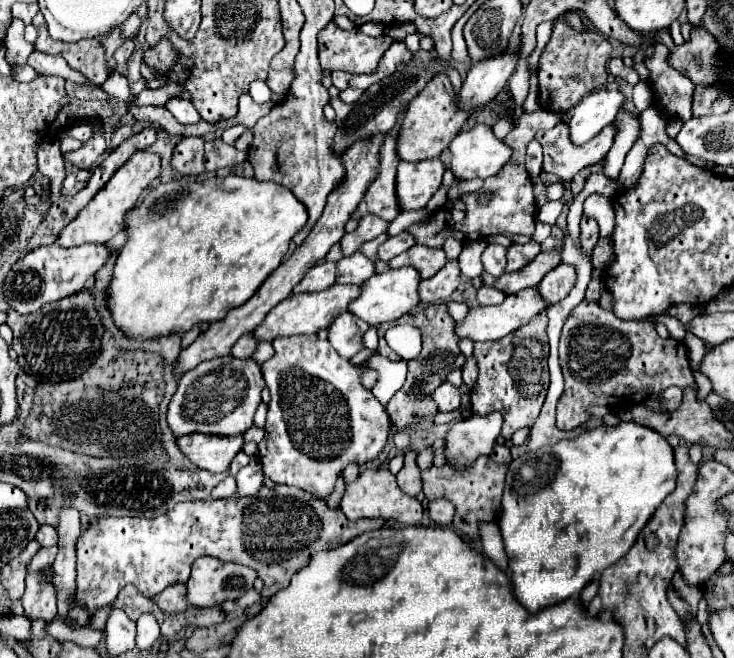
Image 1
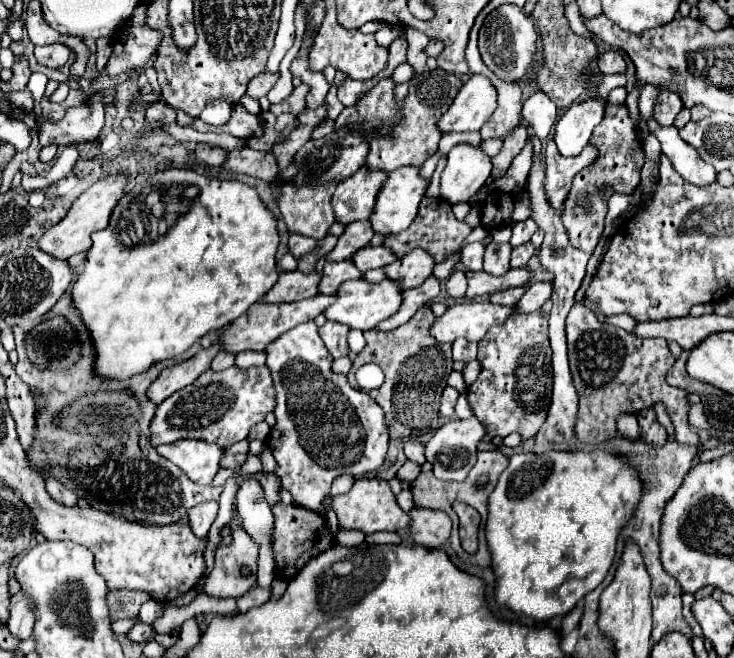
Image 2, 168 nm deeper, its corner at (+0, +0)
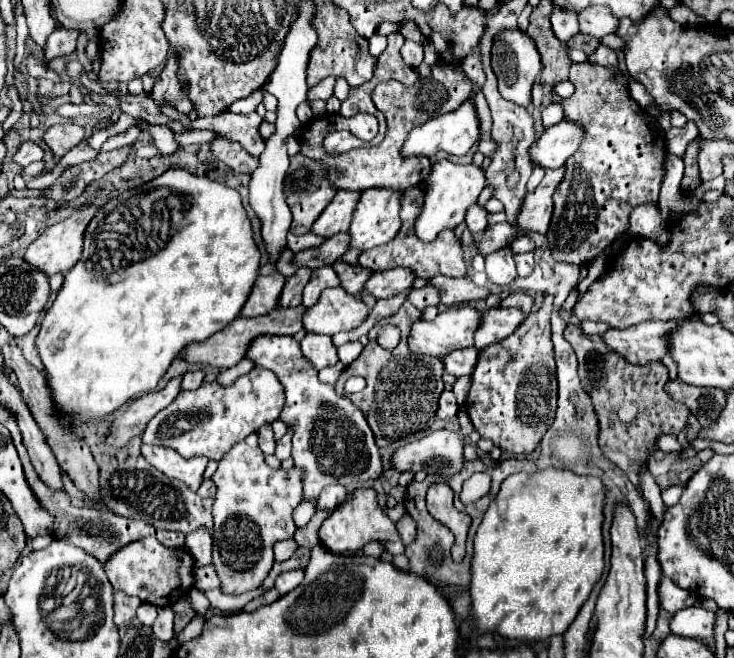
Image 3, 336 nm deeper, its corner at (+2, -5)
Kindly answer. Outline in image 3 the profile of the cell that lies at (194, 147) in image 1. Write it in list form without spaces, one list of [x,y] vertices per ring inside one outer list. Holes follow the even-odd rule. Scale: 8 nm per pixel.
[[[215,139],[215,141],[211,141],[211,153],[213,153],[213,157],[217,157],[225,165],[229,165],[235,173],[251,175],[253,169],[257,169],[257,165],[259,165],[259,157],[253,157],[235,141]]]

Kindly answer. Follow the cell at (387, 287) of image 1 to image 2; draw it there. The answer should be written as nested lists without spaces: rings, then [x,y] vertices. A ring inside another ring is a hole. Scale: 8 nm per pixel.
[[[359,278],[359,280],[347,280],[337,288],[337,300],[327,310],[323,310],[323,316],[339,324],[349,322],[345,326],[365,332],[365,330],[371,330],[381,320],[385,320],[387,316],[395,314],[395,310],[399,310],[399,304],[401,304],[401,288],[393,280],[385,278],[379,284],[369,284],[363,278]]]

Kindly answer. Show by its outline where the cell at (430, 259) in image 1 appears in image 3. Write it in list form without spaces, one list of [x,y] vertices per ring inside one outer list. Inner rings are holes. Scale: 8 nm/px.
[[[387,269],[387,271],[377,271],[371,275],[367,281],[365,289],[373,293],[377,299],[389,299],[405,289],[409,289],[415,281],[415,275],[411,269]]]

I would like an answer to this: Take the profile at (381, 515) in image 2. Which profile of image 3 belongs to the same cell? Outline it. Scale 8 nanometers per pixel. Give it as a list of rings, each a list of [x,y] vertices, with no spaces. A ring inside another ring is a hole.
[[[355,489],[351,493],[351,497],[339,505],[321,525],[319,529],[319,537],[323,541],[323,545],[333,551],[333,553],[341,553],[341,551],[357,551],[357,549],[363,549],[365,543],[377,539],[381,541],[389,553],[403,553],[405,551],[405,545],[399,537],[399,533],[395,531],[395,521],[391,521],[385,513],[385,509],[379,505],[377,501],[377,491],[375,489]]]

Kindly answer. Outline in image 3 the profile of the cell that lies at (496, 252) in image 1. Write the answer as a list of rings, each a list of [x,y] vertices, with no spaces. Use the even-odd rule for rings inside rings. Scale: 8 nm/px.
[[[503,247],[503,249],[497,249],[485,255],[485,271],[487,271],[487,277],[495,285],[507,287],[517,277],[515,263],[513,263],[513,251],[509,247]]]

